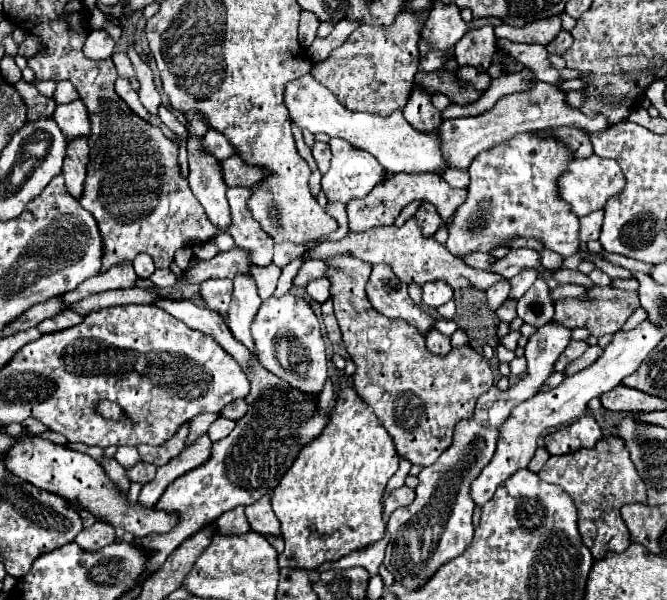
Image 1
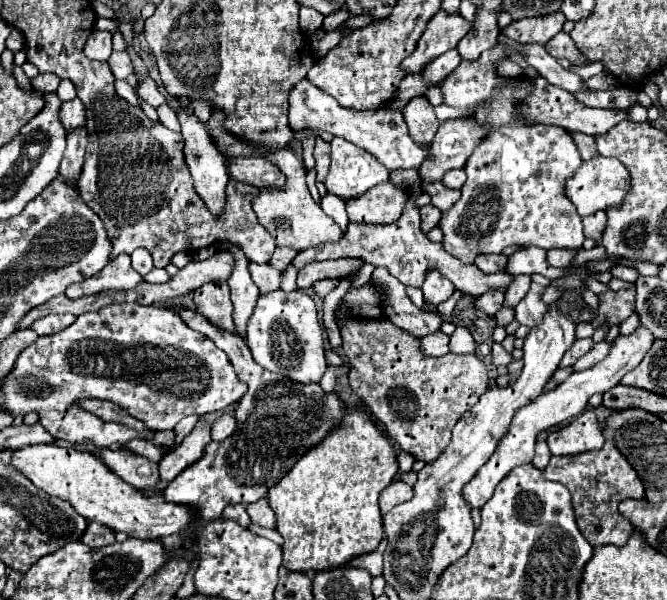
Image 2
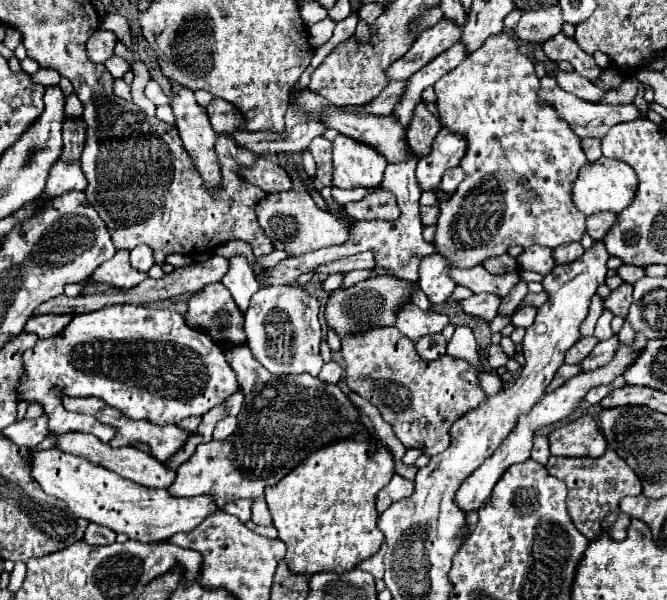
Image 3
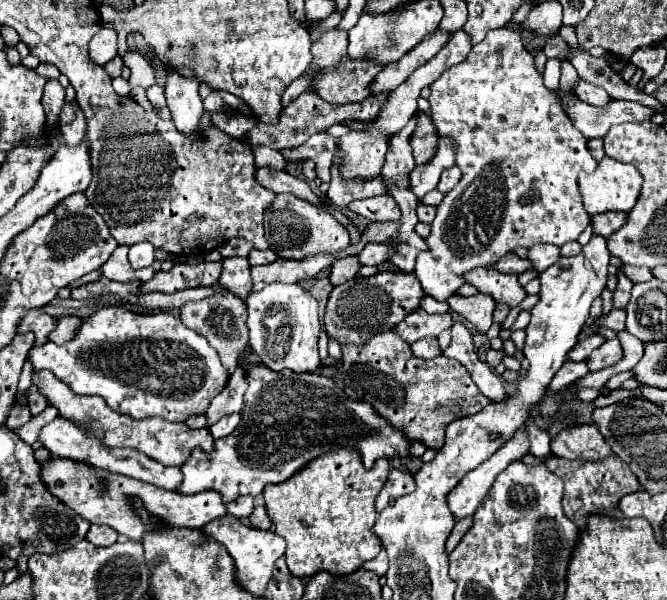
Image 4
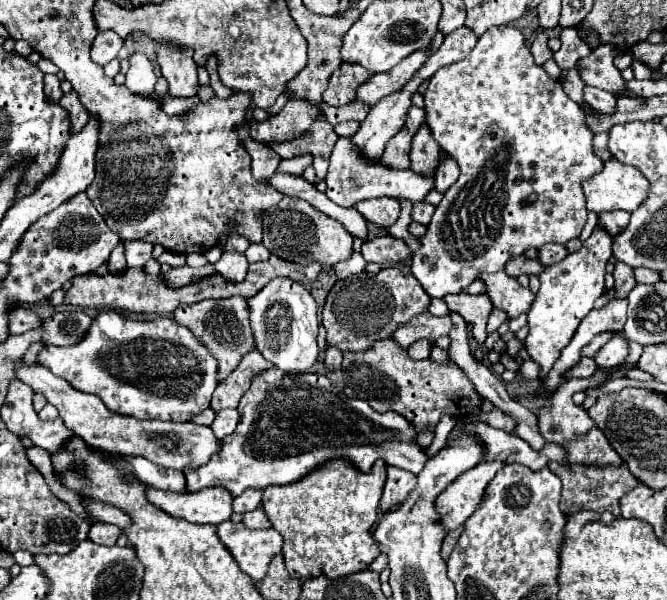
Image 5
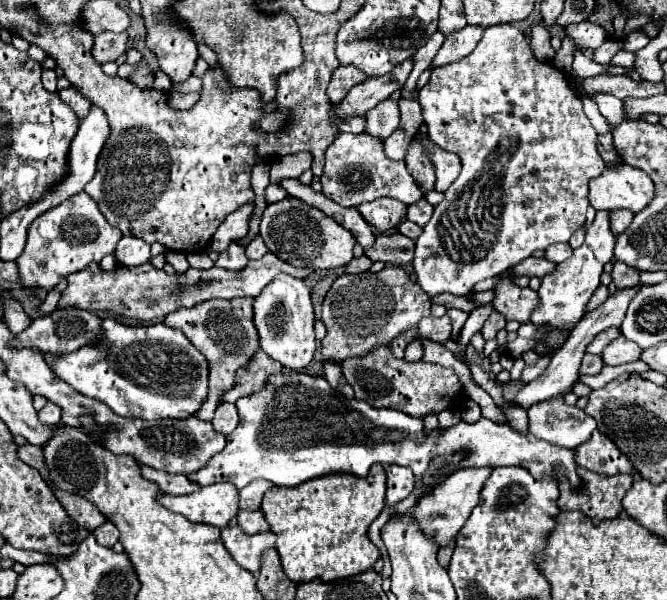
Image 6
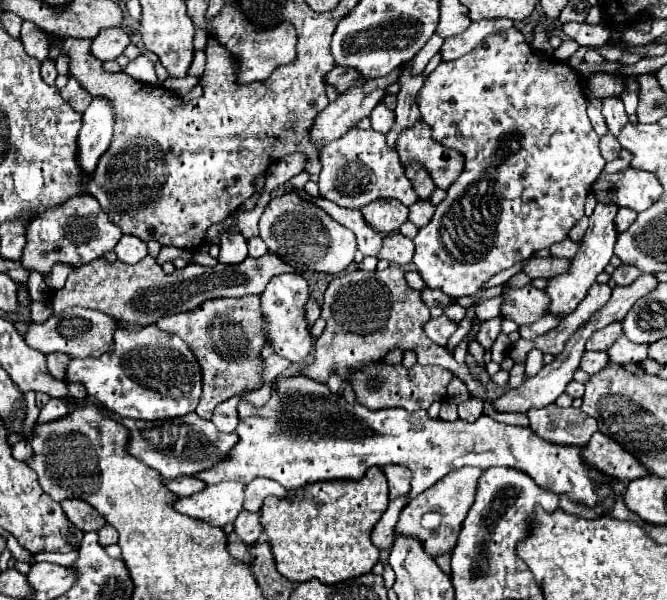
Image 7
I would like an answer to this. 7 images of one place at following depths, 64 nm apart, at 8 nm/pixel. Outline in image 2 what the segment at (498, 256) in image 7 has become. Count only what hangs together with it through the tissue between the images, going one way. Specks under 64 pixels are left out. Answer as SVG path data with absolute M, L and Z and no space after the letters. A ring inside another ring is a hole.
M496 42L496 46L490 48L490 50L484 50L482 56L480 56L476 62L466 62L466 60L462 60L460 66L458 66L454 72L450 72L450 74L444 78L444 82L438 86L440 92L442 92L442 104L452 106L452 108L476 108L474 114L472 114L472 116L466 116L466 118L474 118L478 124L482 124L482 126L486 128L486 136L482 138L482 142L478 142L478 146L474 148L472 156L468 158L468 162L466 162L466 166L464 166L464 170L466 170L466 174L468 174L468 180L464 182L464 186L462 186L462 190L460 190L462 196L460 196L460 200L458 200L450 210L442 212L442 220L440 220L440 230L442 230L442 234L444 234L444 240L442 240L444 250L446 250L448 254L454 254L454 256L456 256L460 262L464 262L464 264L474 264L474 258L478 258L478 254L502 254L502 250L508 248L508 246L520 246L520 248L522 248L522 246L540 246L540 248L544 248L544 250L550 250L550 248L580 248L582 242L584 242L582 218L580 218L580 214L574 210L574 204L566 198L566 182L576 174L578 166L582 164L582 156L580 156L580 152L578 152L578 148L576 148L576 144L574 144L574 138L572 138L572 134L570 134L568 130L562 130L560 126L550 126L550 124L528 124L528 120L518 112L520 102L524 102L524 98L530 94L530 90L532 90L532 86L534 86L534 78L528 78L528 76L524 76L524 74L520 74L520 76L510 76L510 78L508 78L508 76L500 76L500 74L498 74L498 64L500 64L502 60L506 60L506 58L508 58L508 56L506 56L506 44ZM430 270L430 274L426 274L426 280L422 284L422 292L424 292L424 300L428 304L438 306L440 302L448 300L454 292L454 284L444 278L442 274L438 274L438 270Z

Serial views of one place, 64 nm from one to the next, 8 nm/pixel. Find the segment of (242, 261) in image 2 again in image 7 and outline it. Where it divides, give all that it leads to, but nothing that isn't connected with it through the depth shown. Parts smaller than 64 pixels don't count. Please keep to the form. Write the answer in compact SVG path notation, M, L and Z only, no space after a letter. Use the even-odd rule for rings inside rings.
M228 230L220 236L220 262L224 264L238 264L248 256L246 240L242 234Z

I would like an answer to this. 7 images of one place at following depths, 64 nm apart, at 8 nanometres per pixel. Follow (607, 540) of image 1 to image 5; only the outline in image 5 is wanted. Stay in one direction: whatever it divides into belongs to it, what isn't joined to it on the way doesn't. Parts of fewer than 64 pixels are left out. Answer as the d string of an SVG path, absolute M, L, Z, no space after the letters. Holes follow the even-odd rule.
M550 462L548 468L562 480L560 510L564 514L592 510L592 512L610 512L612 516L620 516L620 498L638 484L638 480L632 476L632 472L626 466L620 466L620 468L588 466L586 468L580 464L572 464L568 468L568 466L558 466L558 462Z

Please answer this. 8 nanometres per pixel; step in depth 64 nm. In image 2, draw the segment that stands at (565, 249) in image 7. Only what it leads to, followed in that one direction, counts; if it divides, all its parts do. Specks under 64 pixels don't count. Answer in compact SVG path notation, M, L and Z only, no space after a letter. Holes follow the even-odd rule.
M530 246L530 248L520 248L516 254L512 254L508 258L508 274L532 274L538 272L546 278L558 278L558 276L565 276L567 274L564 268L554 268L548 264L546 260L546 252L538 246Z

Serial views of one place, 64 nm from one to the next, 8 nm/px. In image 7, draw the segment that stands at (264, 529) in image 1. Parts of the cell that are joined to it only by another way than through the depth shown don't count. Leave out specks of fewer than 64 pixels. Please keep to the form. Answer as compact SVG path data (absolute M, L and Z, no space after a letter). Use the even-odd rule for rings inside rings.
M242 510L242 514L236 518L234 522L234 532L238 534L238 538L242 538L244 542L256 542L262 534L262 526L260 526L260 516L248 510Z

